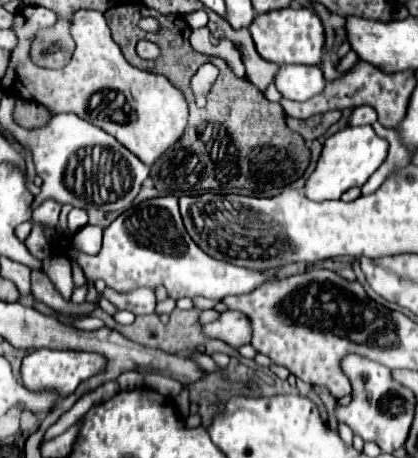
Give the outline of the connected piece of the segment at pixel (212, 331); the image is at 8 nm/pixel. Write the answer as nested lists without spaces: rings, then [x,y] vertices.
[[[223,311],[217,321],[203,325],[203,333],[211,339],[221,339],[231,347],[239,347],[251,341],[247,317],[239,311]]]

